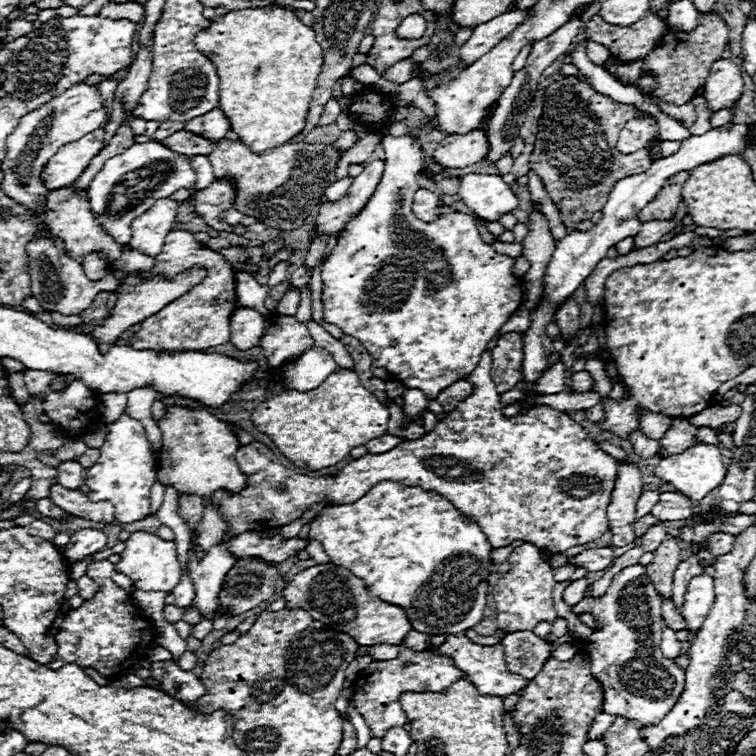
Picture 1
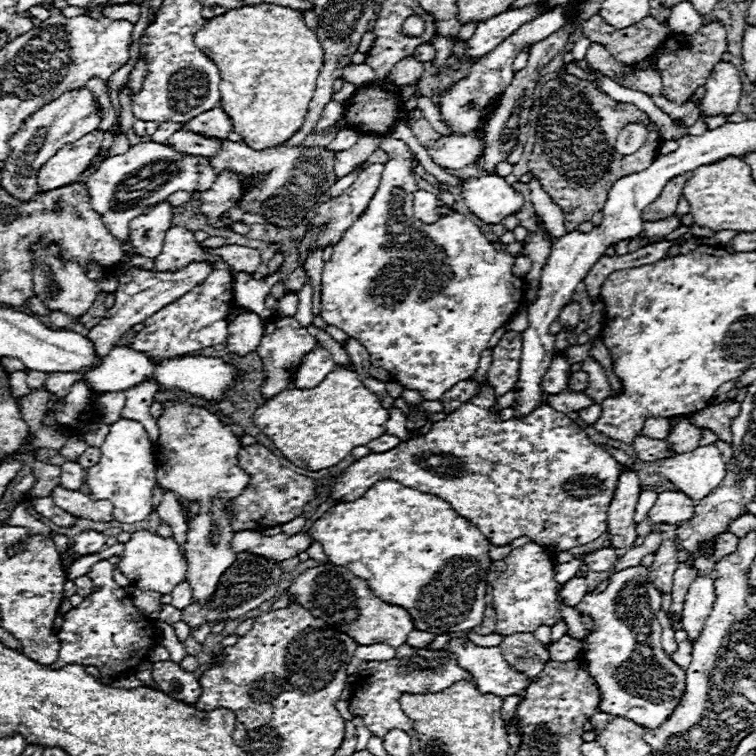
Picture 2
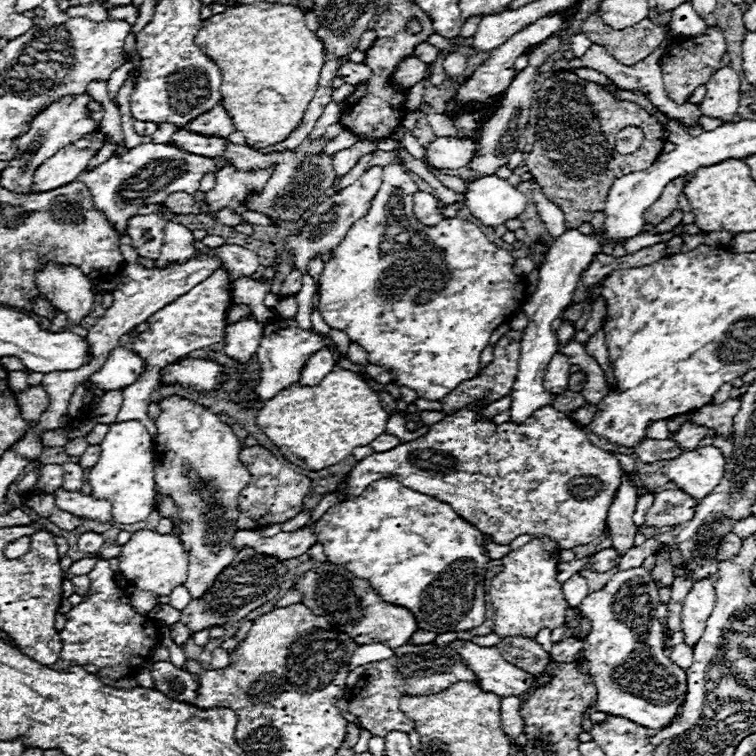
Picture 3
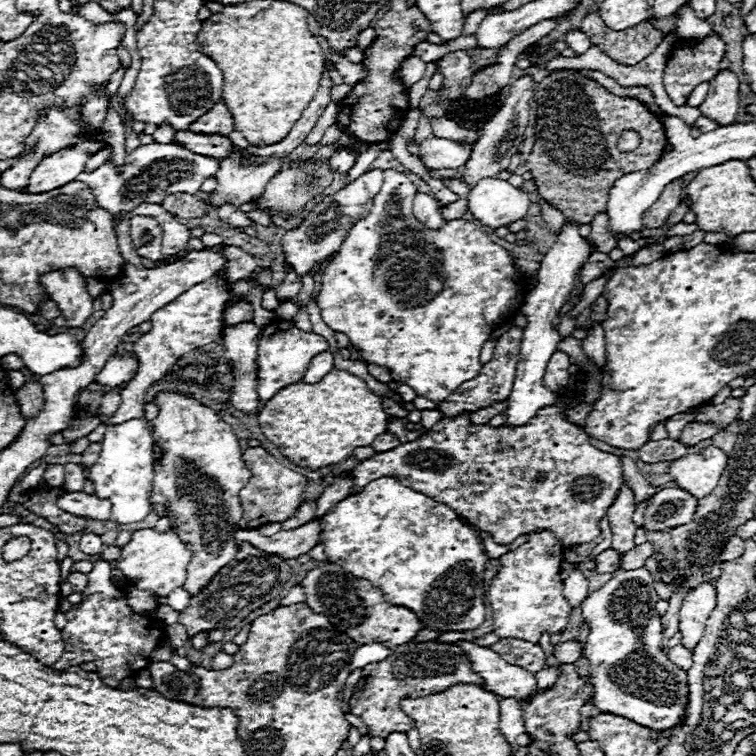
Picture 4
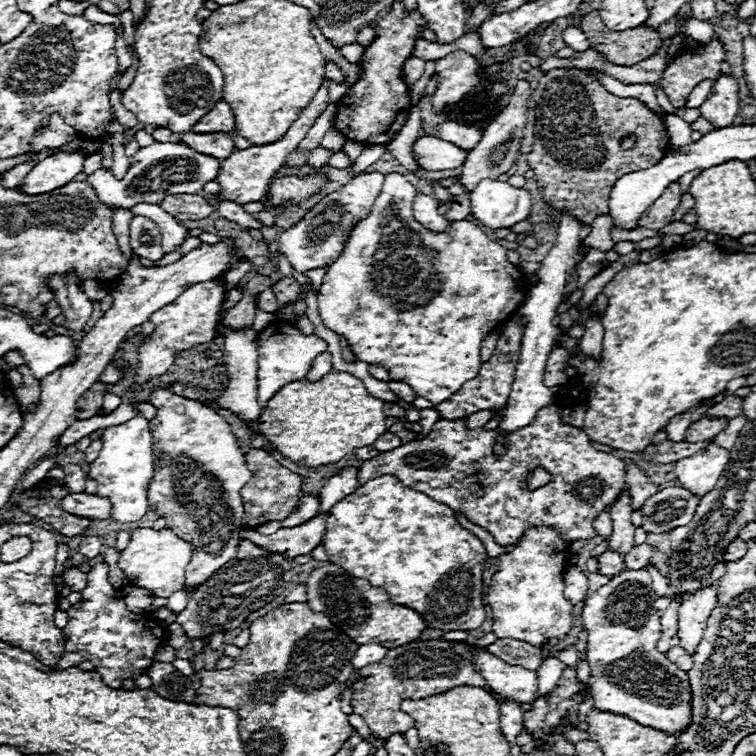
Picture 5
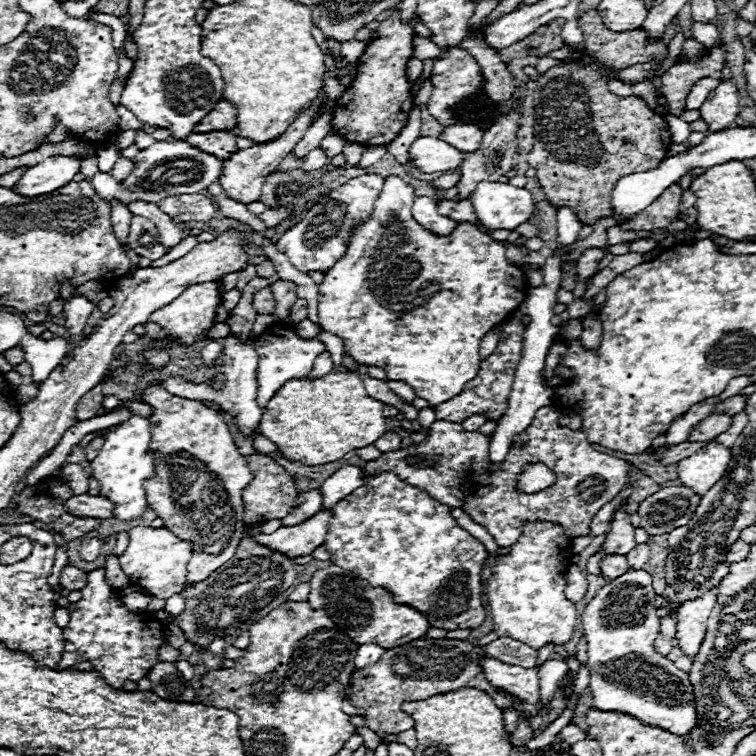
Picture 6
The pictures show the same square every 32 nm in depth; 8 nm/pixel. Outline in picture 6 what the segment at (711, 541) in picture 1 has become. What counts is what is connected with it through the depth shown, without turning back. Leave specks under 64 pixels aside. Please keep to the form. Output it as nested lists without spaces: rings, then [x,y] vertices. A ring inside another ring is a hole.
[[[736,540],[736,542],[730,546],[730,550],[728,550],[728,554],[726,554],[726,560],[728,560],[728,562],[746,560],[748,554],[750,554],[750,546],[748,546],[746,542],[742,542],[742,540]]]

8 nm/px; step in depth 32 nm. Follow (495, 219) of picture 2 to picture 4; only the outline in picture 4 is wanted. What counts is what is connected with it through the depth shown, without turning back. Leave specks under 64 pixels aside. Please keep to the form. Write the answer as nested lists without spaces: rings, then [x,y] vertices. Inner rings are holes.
[[[482,178],[468,192],[468,208],[482,226],[496,230],[522,220],[530,208],[530,196],[506,180]]]

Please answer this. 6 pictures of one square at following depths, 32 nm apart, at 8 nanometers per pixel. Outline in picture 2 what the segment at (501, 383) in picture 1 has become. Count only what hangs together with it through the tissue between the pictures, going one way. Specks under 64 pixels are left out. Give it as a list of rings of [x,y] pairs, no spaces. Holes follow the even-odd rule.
[[[506,332],[500,342],[494,346],[494,360],[486,374],[488,384],[494,388],[494,396],[510,392],[518,382],[520,372],[520,356],[522,356],[522,338],[520,332]]]

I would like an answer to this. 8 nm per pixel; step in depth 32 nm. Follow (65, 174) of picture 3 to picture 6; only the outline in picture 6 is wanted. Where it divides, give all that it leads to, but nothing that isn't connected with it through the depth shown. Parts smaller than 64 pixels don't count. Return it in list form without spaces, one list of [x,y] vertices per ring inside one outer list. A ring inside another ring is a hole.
[[[52,156],[28,168],[22,180],[18,180],[18,186],[14,186],[12,190],[26,198],[50,194],[66,186],[78,172],[80,172],[80,160],[66,158],[66,156]]]

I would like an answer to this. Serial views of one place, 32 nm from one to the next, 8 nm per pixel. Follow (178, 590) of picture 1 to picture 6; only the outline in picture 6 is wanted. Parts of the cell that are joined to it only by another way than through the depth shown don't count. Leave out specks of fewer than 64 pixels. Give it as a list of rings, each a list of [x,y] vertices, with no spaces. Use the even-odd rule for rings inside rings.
[[[174,594],[174,596],[170,596],[168,600],[166,600],[166,606],[164,606],[164,612],[166,612],[166,618],[176,618],[182,610],[184,610],[186,606],[184,606],[184,600],[182,600],[182,596],[180,594]]]

